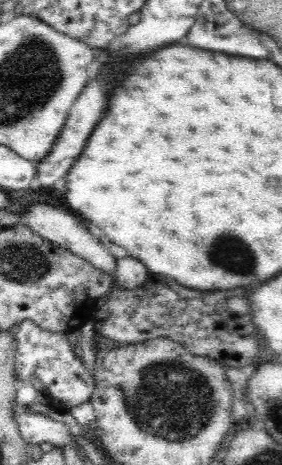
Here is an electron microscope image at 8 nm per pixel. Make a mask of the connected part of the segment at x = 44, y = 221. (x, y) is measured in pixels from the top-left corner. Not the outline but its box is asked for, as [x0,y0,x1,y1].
[16,202,116,276]

